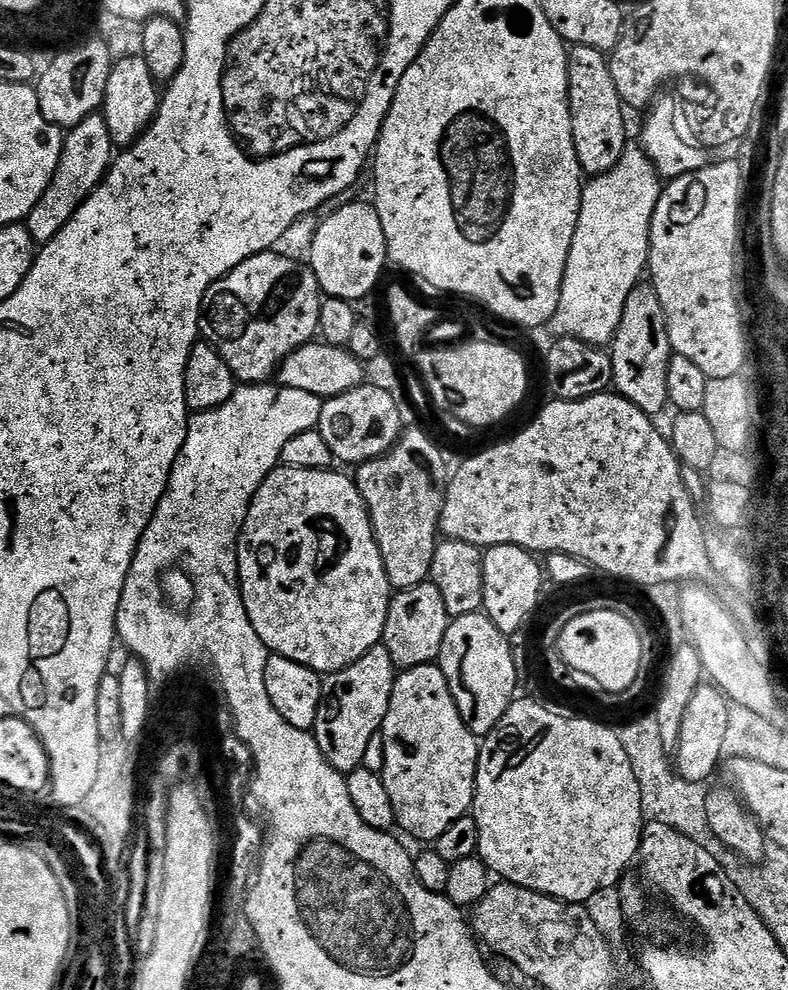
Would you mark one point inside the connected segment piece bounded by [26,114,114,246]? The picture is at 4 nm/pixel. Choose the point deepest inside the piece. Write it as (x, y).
(88, 155)

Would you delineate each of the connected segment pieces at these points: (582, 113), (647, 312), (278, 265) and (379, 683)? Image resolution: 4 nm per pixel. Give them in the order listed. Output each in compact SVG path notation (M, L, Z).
M575 45L568 53L568 101L572 115L574 150L585 177L605 176L630 147L628 124L624 121L626 105L614 86L614 74L609 57L597 48Z
M641 282L634 286L634 290L630 290L626 298L626 310L622 310L622 322L611 341L610 351L615 391L648 416L659 417L659 412L669 407L666 374L674 353L662 302L658 302L658 290L654 290L651 282Z
M280 250L260 252L212 283L202 302L200 336L218 350L241 385L263 384L271 381L275 372L277 375L289 356L317 339L321 303L320 283L305 261L303 264L292 256L283 256Z
M377 646L362 658L358 658L358 662L331 673L323 681L314 735L320 747L320 753L323 754L324 760L331 768L347 774L365 763L364 755L367 754L372 739L375 736L377 739L378 733L383 729L386 710L390 706L390 698L397 675L398 669L396 663L390 658L390 650L386 650L383 646Z

